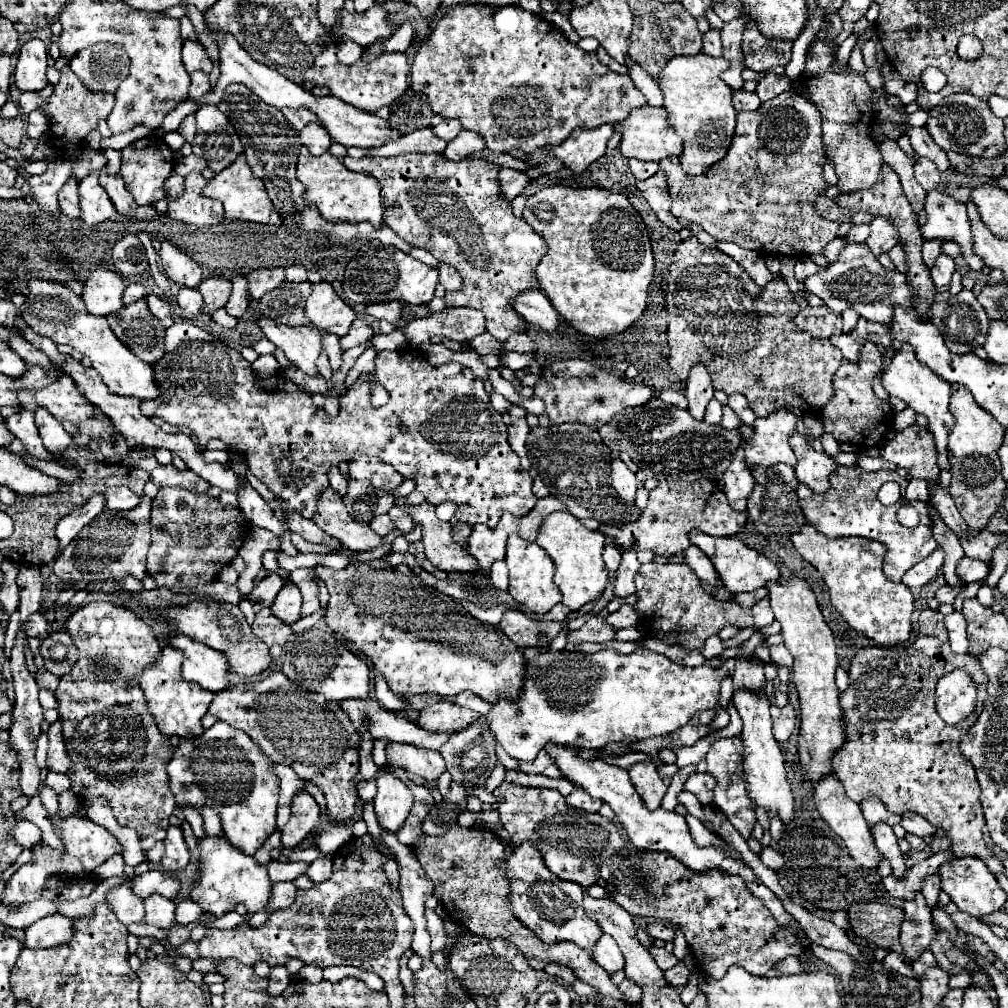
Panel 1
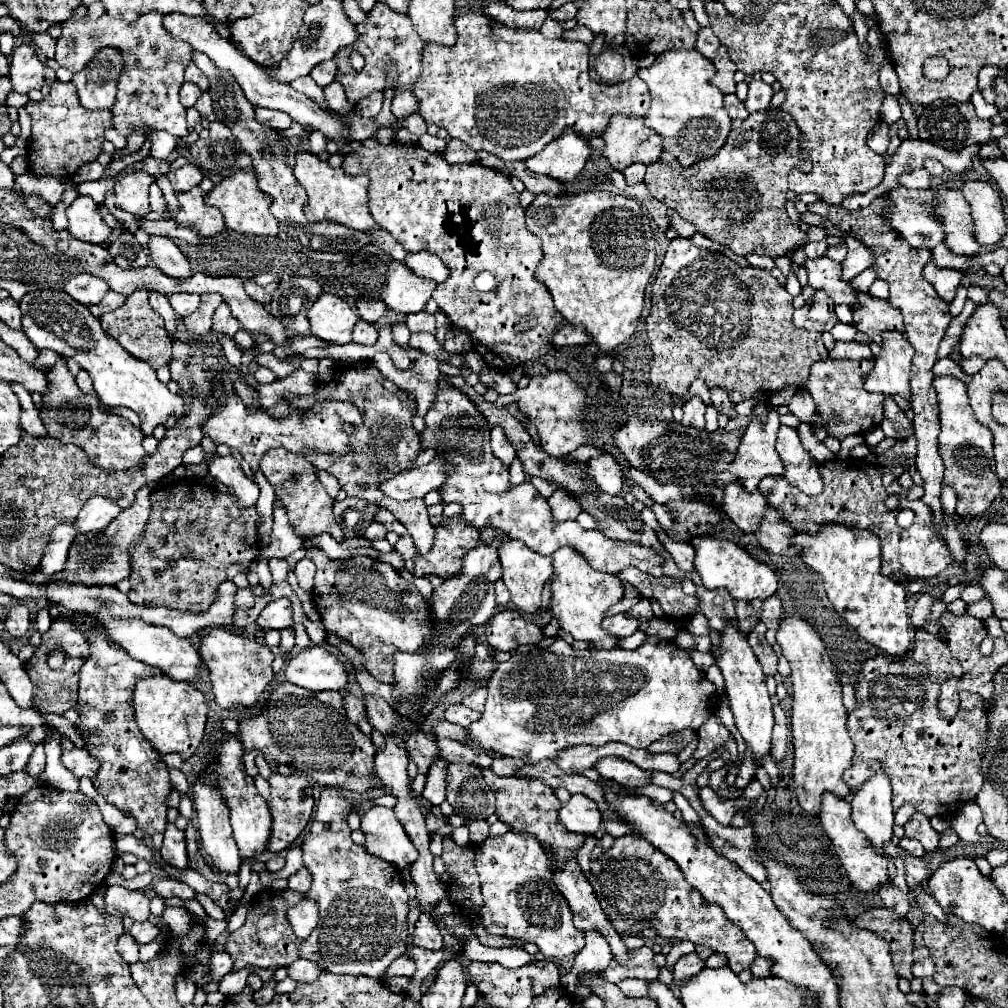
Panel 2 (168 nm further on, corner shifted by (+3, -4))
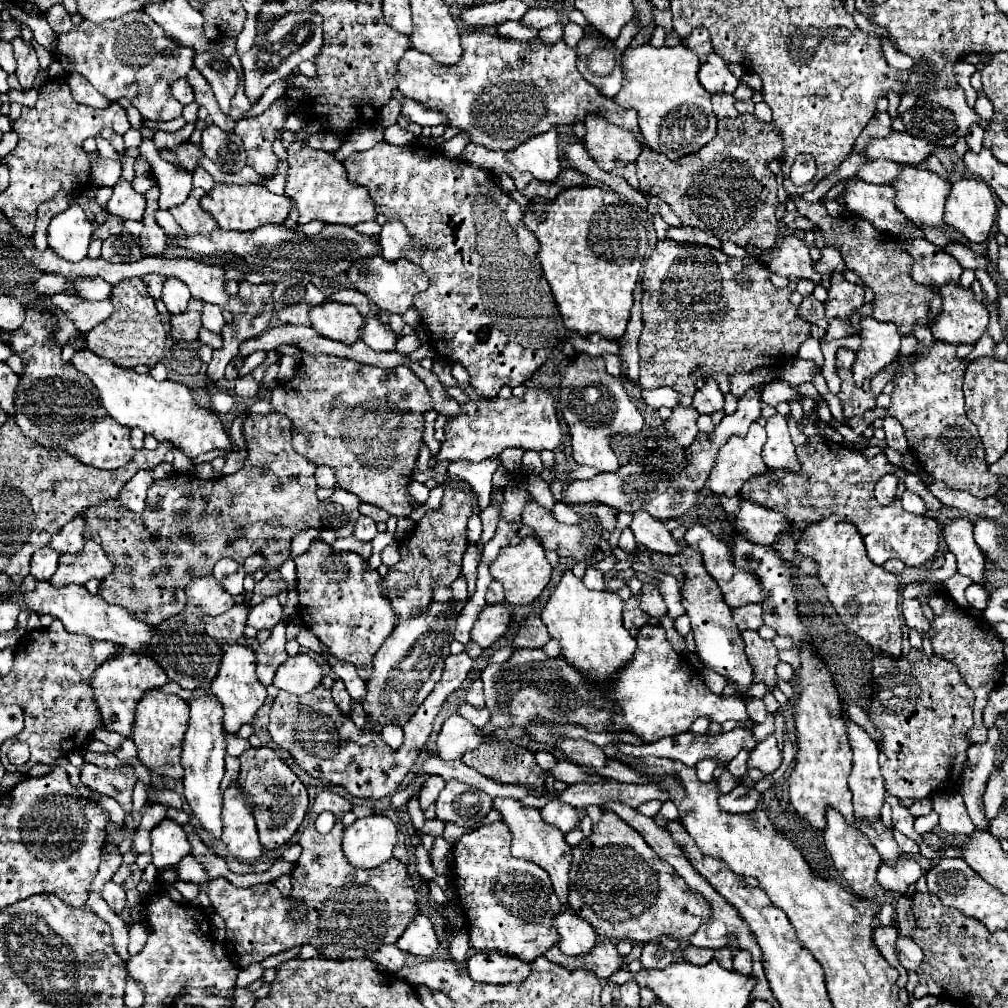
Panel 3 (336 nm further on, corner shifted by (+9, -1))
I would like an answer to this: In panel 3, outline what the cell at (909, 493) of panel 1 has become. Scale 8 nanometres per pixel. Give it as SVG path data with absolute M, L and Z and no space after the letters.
M906 490L906 492L902 494L902 506L904 506L908 512L914 512L914 514L926 514L926 512L928 512L924 500L922 500L918 494L910 492L910 490Z

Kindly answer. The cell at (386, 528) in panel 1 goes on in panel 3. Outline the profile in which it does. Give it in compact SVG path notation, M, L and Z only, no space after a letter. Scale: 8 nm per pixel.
M360 516L358 522L356 522L356 528L354 528L354 536L362 542L370 542L374 536L376 536L376 522L368 516Z

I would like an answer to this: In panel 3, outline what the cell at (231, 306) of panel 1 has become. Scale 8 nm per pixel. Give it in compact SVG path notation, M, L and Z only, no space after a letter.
M204 304L202 326L208 328L210 332L220 332L224 328L224 324L226 324L226 320L224 320L222 308L220 306L214 306L214 304Z

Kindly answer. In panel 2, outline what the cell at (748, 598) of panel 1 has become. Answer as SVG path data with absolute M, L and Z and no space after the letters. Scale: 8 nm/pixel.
M754 599L754 601L736 601L738 629L748 635L754 629L754 625L760 621L760 613L762 613L762 601L760 599Z

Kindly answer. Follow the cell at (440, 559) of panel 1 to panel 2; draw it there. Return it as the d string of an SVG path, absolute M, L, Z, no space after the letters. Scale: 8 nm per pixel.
M358 361L336 369L330 381L318 381L316 391L312 395L298 395L290 401L292 409L310 409L320 401L350 401L362 413L362 425L352 437L352 453L344 457L332 453L304 453L304 457L322 471L328 471L338 477L342 489L350 497L360 497L378 507L390 511L410 533L420 553L430 551L434 541L434 525L426 513L424 499L412 501L394 501L380 493L380 481L388 477L396 477L396 473L410 471L414 467L416 457L420 455L420 433L412 427L412 417L416 413L416 401L406 393L406 399L400 399L396 393L390 393L382 385L384 377L372 361Z

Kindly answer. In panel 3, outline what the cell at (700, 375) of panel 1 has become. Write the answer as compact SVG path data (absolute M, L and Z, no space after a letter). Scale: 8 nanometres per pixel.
M674 406L672 408L672 416L664 422L666 430L670 436L676 438L676 442L680 446L690 446L698 434L698 410L694 406Z

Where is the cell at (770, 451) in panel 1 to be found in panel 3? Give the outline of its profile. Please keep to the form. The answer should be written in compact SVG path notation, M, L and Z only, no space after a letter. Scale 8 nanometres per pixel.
M754 422L750 426L750 432L746 436L732 436L718 452L718 458L716 458L716 464L708 476L708 488L714 492L714 494L726 494L726 496L738 496L744 482L752 476L758 476L758 474L764 474L768 470L768 466L764 464L764 458L762 458L762 448L766 444L766 430L762 424Z

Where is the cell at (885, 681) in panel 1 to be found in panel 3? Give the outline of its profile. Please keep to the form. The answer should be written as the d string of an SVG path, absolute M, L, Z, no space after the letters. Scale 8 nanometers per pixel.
M912 648L906 656L876 656L872 660L872 694L868 704L868 718L880 732L880 764L882 776L886 780L886 794L898 798L924 800L932 798L936 792L958 788L964 772L970 768L966 750L974 744L968 738L972 728L972 706L974 692L962 682L958 668L946 662L938 654L926 656L924 650Z

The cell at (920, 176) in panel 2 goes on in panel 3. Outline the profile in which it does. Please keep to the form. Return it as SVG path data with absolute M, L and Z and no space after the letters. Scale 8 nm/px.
M870 160L858 170L858 178L868 184L892 184L900 176L902 166L892 160Z

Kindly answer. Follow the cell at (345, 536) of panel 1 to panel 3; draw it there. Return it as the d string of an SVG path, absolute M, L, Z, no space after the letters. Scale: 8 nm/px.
M270 412L266 416L248 414L244 420L248 456L240 472L218 480L202 480L196 474L174 472L150 486L146 510L142 514L130 514L130 510L118 508L116 502L106 502L104 506L92 506L86 510L86 538L100 542L110 562L114 562L114 572L100 584L100 596L106 602L134 610L134 614L156 626L158 622L182 612L186 608L184 586L192 578L210 574L214 564L226 556L234 558L238 564L244 564L244 560L254 552L264 554L268 560L266 572L278 570L290 556L294 534L310 528L322 528L322 518L318 512L320 500L316 496L318 486L314 480L316 466L292 448L290 432L290 420L278 412Z

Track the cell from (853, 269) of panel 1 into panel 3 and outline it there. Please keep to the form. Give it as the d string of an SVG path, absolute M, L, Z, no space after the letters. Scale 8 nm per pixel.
M796 236L786 238L782 244L774 244L770 254L762 254L754 246L746 246L752 256L760 256L762 262L776 274L786 278L808 278L814 284L822 282L822 274L814 270L814 262L808 254L808 246Z

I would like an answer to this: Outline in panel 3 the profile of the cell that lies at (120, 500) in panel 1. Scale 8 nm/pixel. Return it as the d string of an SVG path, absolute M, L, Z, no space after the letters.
M82 516L72 518L52 540L48 546L54 546L54 550L58 550L60 554L66 552L80 552L84 546L84 526L86 520Z

